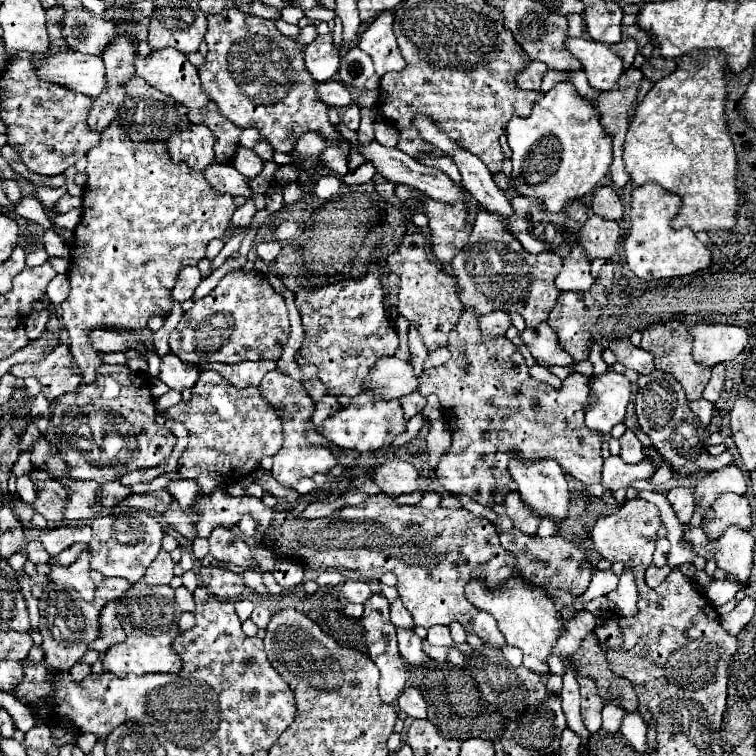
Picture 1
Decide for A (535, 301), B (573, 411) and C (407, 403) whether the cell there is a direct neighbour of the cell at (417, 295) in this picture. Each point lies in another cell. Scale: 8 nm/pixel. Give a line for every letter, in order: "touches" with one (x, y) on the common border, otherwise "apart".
A: touches (455, 290)
B: touches (453, 329)
C: apart

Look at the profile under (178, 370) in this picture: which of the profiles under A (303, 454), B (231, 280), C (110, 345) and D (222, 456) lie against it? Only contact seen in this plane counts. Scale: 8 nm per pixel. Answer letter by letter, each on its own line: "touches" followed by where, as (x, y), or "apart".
A: apart
B: touches (179, 359)
C: apart
D: touches (195, 381)

